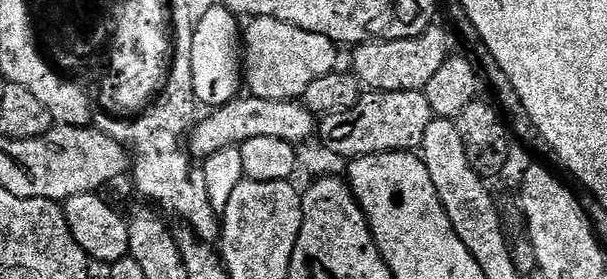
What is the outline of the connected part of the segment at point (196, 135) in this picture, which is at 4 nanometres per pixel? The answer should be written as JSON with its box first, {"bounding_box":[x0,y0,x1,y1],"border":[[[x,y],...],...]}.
{"bounding_box":[188,96,316,160],"border":[[[238,96],[233,101],[225,105],[217,107],[213,111],[211,118],[206,118],[197,123],[191,129],[188,135],[188,150],[195,159],[205,160],[213,156],[216,152],[220,152],[229,146],[238,146],[248,140],[256,140],[256,136],[276,136],[285,142],[293,142],[301,144],[306,142],[316,134],[316,116],[306,110],[299,101],[291,100],[289,102],[277,102],[276,100],[264,100],[263,98],[255,98],[253,96]]]}

